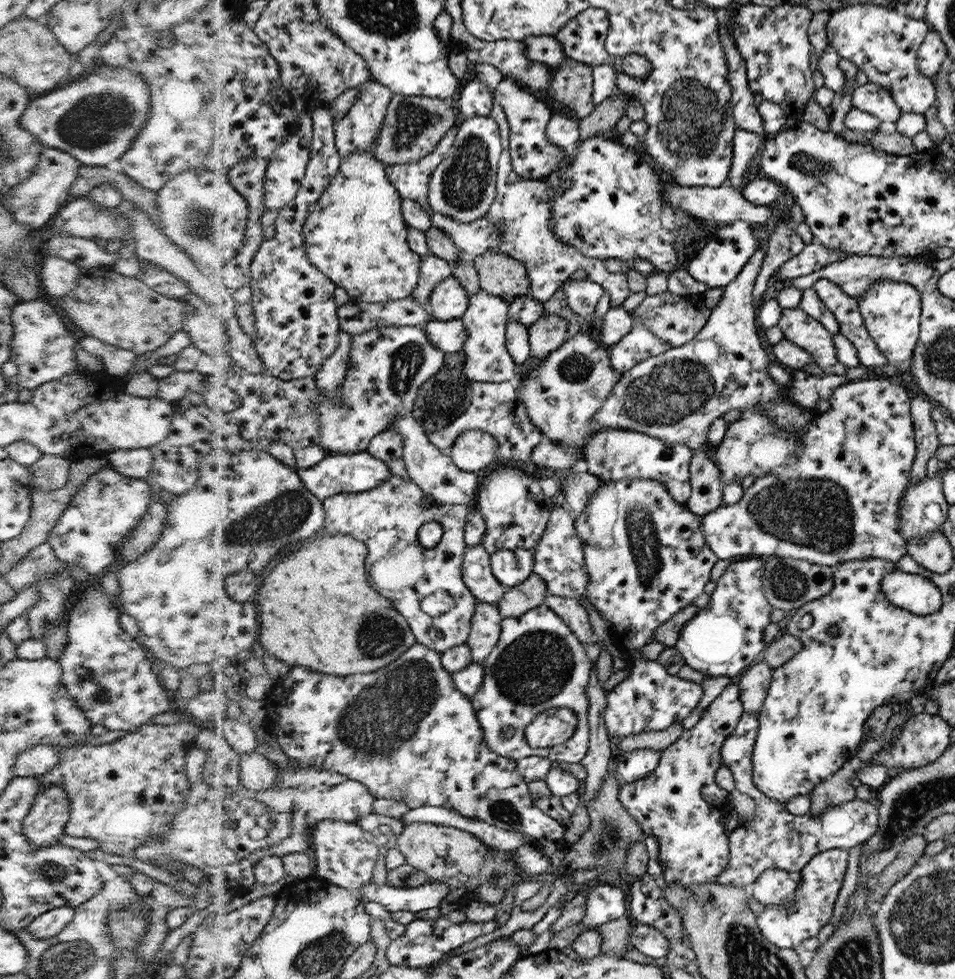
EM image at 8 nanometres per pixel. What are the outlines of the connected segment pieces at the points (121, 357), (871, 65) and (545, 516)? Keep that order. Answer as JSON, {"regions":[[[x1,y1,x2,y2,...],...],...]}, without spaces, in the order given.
{"regions":[[[93,336,83,337,79,343,86,352,97,356,101,360,104,370,109,374,114,374,114,377,126,376,128,370,136,364,136,353,110,346]],[[856,4,831,12,831,19,827,24,827,38,841,59,851,60,852,64,856,64,858,70,866,74,869,82,874,82,884,90,888,90,892,100,896,102,896,106,902,110,902,113,924,115,937,100,935,84,918,69,918,47,929,29,929,23,924,19,917,20,908,17,901,9]],[[500,464,481,479,473,504,486,521,487,527,481,545,491,556,500,550,536,547,548,528,549,517,552,516,552,510,538,483,538,475,526,475,517,467,505,464]]]}

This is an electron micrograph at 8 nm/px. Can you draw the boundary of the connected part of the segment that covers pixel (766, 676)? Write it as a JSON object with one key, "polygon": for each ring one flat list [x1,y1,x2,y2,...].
{"polygon":[[760,660,737,680,746,712,758,714,764,708,765,698,769,695,770,682,773,681,773,669]]}

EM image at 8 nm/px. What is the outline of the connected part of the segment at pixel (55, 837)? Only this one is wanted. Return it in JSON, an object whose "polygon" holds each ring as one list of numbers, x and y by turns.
{"polygon":[[47,786,40,790,28,816,24,818,26,839,34,846,53,846,65,835,70,818,70,801,61,786]]}

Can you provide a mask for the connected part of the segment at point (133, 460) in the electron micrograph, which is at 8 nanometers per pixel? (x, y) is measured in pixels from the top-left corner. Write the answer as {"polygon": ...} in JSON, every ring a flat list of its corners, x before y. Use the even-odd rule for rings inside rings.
{"polygon":[[150,448,118,449,109,453,110,465,120,474,130,478,145,479,153,463]]}

